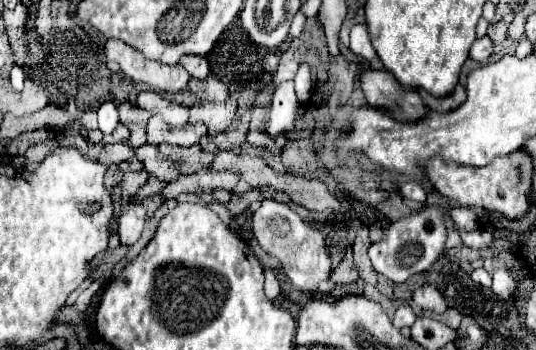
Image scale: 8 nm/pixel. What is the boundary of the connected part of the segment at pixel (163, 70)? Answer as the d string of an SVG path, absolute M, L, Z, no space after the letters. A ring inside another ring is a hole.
M109 39L105 43L107 61L119 63L121 71L127 73L135 83L145 83L159 93L179 93L189 83L189 73L181 65L165 65L145 59L137 49L125 45L123 41Z

